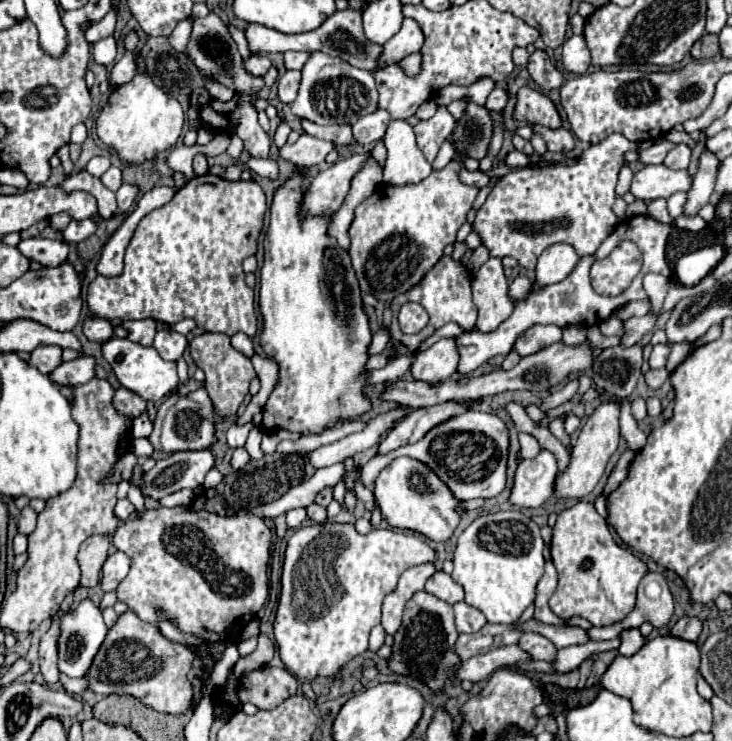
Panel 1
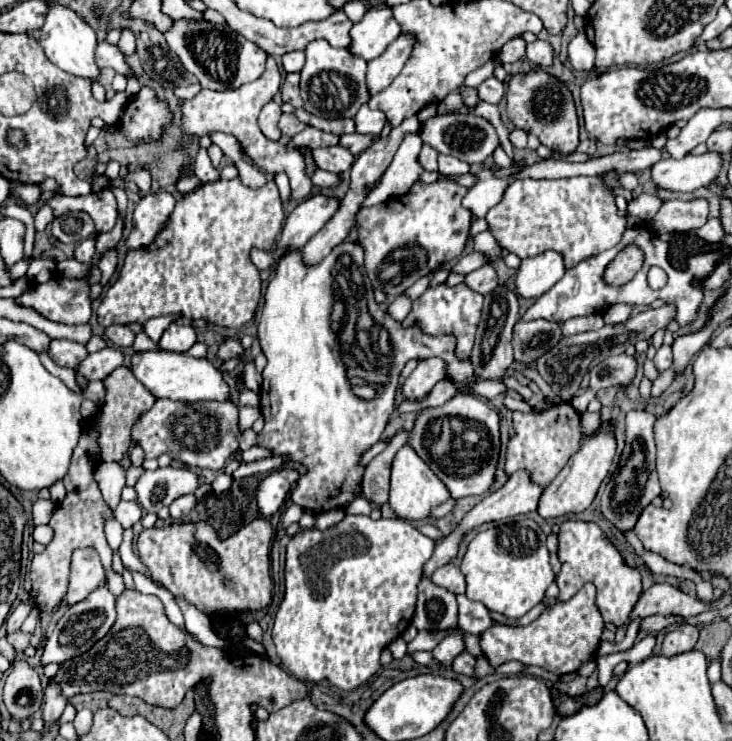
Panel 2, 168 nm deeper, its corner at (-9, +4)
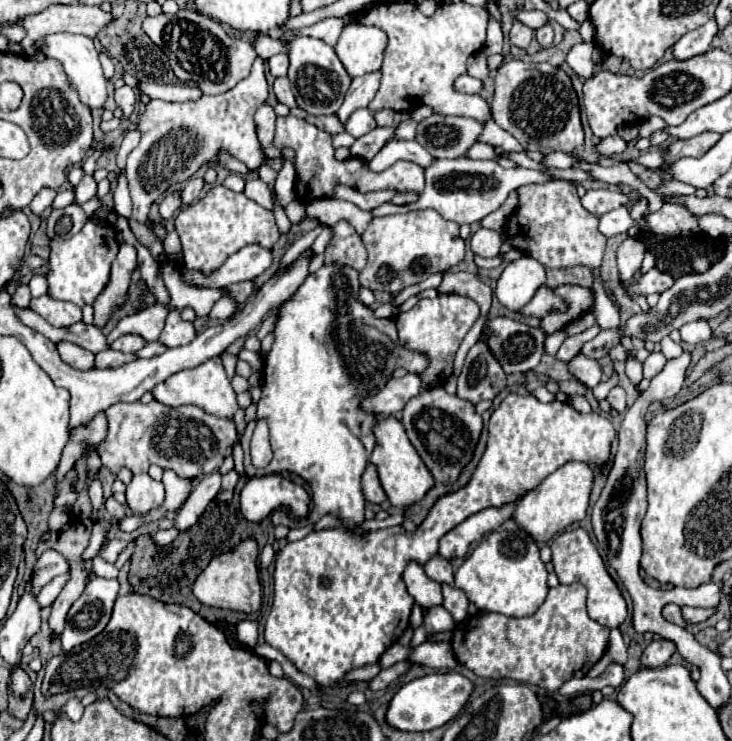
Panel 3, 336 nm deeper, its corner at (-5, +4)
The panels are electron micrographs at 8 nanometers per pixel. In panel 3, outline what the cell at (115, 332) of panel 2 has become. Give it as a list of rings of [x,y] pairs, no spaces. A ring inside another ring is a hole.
[[[121,335],[113,345],[111,349],[117,349],[117,351],[123,351],[123,353],[135,353],[139,351],[147,341],[139,335]]]

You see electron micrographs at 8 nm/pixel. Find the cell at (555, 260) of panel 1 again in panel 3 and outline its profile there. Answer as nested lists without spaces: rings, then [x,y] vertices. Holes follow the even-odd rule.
[[[523,255],[505,267],[497,281],[495,295],[507,309],[521,311],[533,299],[535,291],[545,285],[545,279],[545,265],[529,255]]]

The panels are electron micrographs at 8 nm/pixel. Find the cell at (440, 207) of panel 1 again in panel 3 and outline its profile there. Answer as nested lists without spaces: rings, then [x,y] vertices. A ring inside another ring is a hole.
[[[417,209],[403,215],[373,217],[361,235],[369,261],[359,275],[361,287],[371,291],[399,293],[413,283],[421,283],[433,273],[443,273],[465,257],[465,241],[459,237],[459,225],[451,223],[435,209]]]

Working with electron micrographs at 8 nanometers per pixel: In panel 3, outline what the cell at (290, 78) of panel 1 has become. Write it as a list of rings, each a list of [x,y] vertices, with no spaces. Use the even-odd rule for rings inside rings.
[[[277,77],[275,79],[275,85],[273,85],[273,91],[275,91],[279,103],[283,103],[287,107],[295,107],[297,105],[295,103],[295,97],[291,93],[291,85],[289,85],[289,79],[287,77]]]

